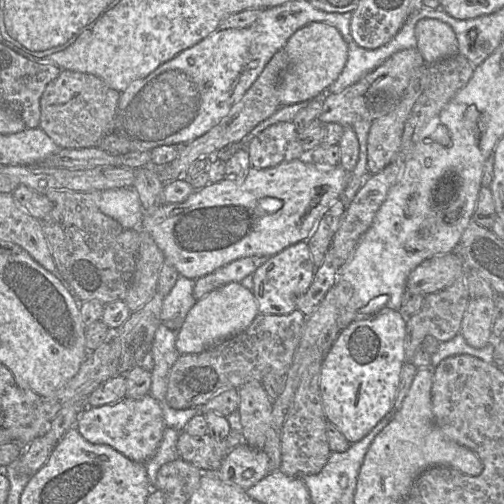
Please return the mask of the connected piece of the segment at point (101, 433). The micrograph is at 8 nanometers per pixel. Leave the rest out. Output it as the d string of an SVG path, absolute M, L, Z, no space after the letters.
M151 394L140 399L125 397L114 404L85 408L75 423L75 428L87 442L108 445L138 463L146 463L152 458L165 427L162 409Z

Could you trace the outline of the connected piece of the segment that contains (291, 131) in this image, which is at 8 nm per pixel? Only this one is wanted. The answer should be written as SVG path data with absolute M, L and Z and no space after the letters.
M293 121L275 123L247 143L251 166L270 168L303 156Z

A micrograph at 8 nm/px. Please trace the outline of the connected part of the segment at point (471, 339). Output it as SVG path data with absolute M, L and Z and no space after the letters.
M480 297L470 300L459 332L470 346L481 349L490 343L494 314L494 298Z

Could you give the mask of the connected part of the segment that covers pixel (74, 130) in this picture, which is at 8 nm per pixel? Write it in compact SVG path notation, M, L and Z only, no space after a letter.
M61 70L58 77L46 86L41 96L39 127L61 148L97 147L106 135L114 132L120 94L93 74Z

